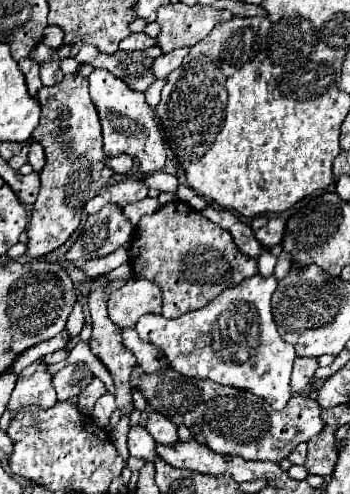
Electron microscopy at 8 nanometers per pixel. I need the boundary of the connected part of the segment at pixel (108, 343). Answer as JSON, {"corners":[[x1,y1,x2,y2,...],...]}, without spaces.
{"corners":[[93,280,91,282,91,294,89,294,89,310,91,310,91,320,93,320,93,338,91,338,91,350,93,354,107,366,107,370,113,376,115,382,115,402,117,408,121,410,123,416,133,412,133,398,131,398,131,384,129,384,129,374,133,370,133,366,137,364,137,360,133,358,133,354,121,344,121,328,117,324,111,322,111,318,107,316,107,306,103,300,103,290,105,290,107,282,105,280]]}

